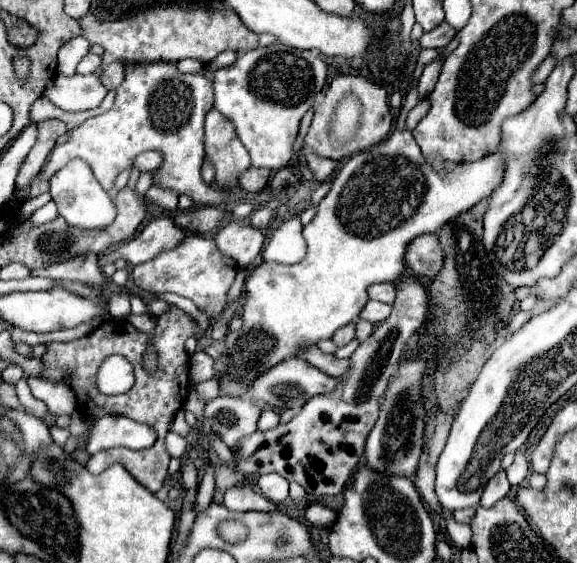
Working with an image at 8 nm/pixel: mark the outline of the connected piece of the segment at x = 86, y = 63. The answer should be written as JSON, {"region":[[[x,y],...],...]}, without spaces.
{"region":[[[87,54],[87,56],[79,62],[77,72],[79,72],[79,74],[93,74],[93,72],[97,72],[99,68],[101,68],[101,56],[97,56],[97,54]]]}

